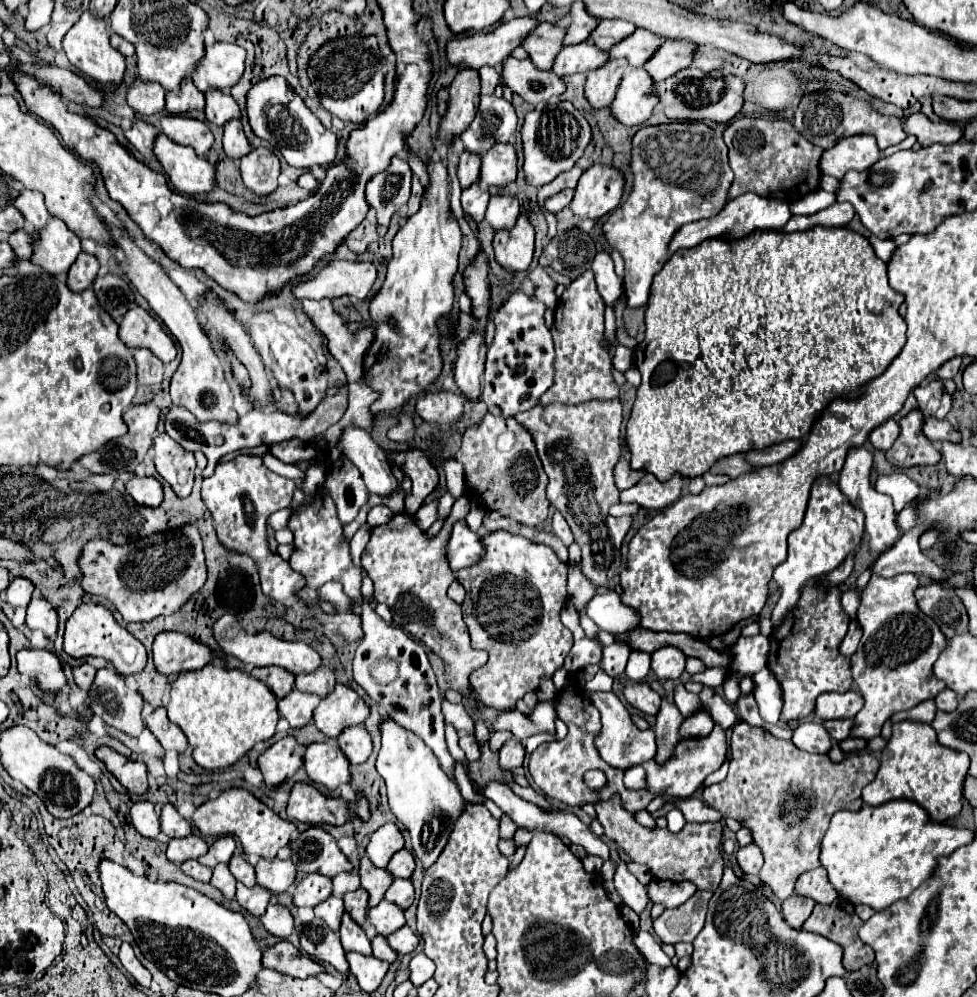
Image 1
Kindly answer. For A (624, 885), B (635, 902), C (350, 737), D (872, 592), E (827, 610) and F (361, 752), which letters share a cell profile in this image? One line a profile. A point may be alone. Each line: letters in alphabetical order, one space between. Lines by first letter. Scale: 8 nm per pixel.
A B
C F
D
E

